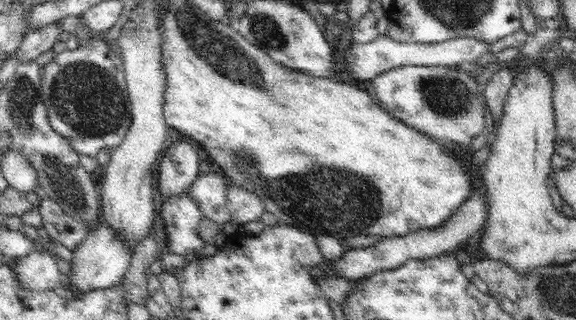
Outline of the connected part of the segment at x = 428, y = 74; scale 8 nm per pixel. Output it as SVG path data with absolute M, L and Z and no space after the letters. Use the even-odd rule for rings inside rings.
M407 65L383 71L371 82L377 98L391 116L439 142L466 149L471 139L481 136L483 132L485 120L482 104L486 102L485 88L479 92L475 76L470 77L466 73L453 67Z

